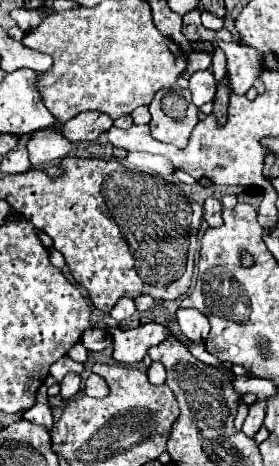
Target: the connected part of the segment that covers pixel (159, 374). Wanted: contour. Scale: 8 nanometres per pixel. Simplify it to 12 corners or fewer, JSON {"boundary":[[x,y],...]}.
{"boundary":[[161,363],[147,369],[149,381],[155,385],[165,383],[165,369]]}

